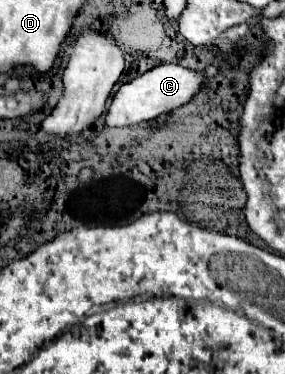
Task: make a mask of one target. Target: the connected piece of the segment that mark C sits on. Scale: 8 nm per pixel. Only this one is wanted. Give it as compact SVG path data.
M166 64L166 66L152 68L150 72L142 74L140 78L134 78L120 86L120 90L114 94L112 104L106 112L106 126L112 128L112 126L140 124L140 122L154 120L166 112L172 112L172 110L184 106L202 88L204 76L214 76L214 74L216 74L216 68L212 68L212 66L204 74L182 68L178 64Z

